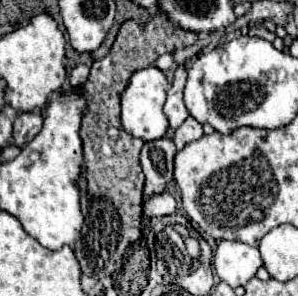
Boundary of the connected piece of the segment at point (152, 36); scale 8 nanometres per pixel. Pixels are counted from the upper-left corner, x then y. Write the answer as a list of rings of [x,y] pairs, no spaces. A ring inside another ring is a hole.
[[[152,16],[146,24],[138,24],[134,20],[128,20],[128,22],[122,24],[110,52],[102,60],[96,60],[92,64],[90,76],[80,88],[80,90],[86,90],[84,92],[86,94],[86,118],[82,120],[82,128],[84,128],[84,138],[82,138],[84,140],[84,172],[82,172],[82,180],[84,180],[86,192],[82,196],[84,226],[82,226],[82,234],[80,234],[78,242],[74,244],[74,254],[80,262],[82,274],[86,274],[86,276],[104,278],[104,276],[112,276],[114,272],[118,272],[122,268],[126,248],[140,238],[140,220],[142,220],[142,202],[144,202],[142,200],[144,174],[142,174],[138,156],[140,156],[140,148],[142,148],[144,142],[122,130],[122,124],[120,124],[120,94],[124,92],[130,76],[136,70],[154,64],[156,58],[166,54],[166,52],[174,52],[178,48],[192,46],[196,42],[196,38],[198,38],[198,34],[182,30],[162,16]]]

